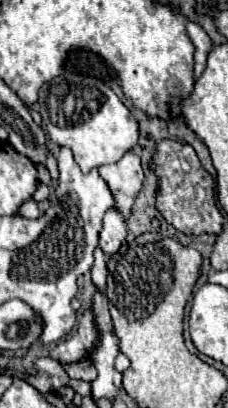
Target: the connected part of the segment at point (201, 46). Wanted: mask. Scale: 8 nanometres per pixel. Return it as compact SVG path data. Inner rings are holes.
M187 19L186 28L188 28L188 36L192 38L192 42L196 46L196 54L194 54L194 60L196 60L196 64L194 64L194 78L200 78L200 74L202 74L202 70L206 66L206 56L212 50L212 42L210 42L208 34L198 24L194 24L189 19Z

